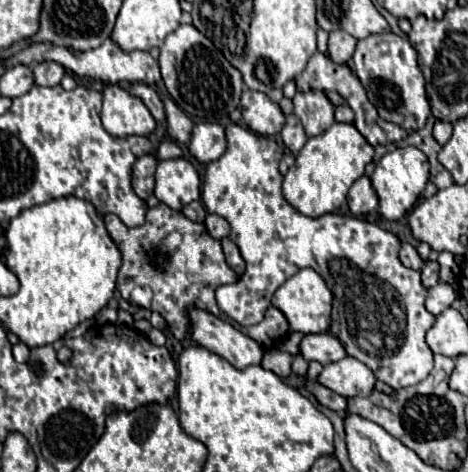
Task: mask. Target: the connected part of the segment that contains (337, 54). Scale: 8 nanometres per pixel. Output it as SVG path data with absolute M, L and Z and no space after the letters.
M331 33L327 55L335 63L347 63L355 51L355 43L357 43L357 39L353 39L349 33Z

